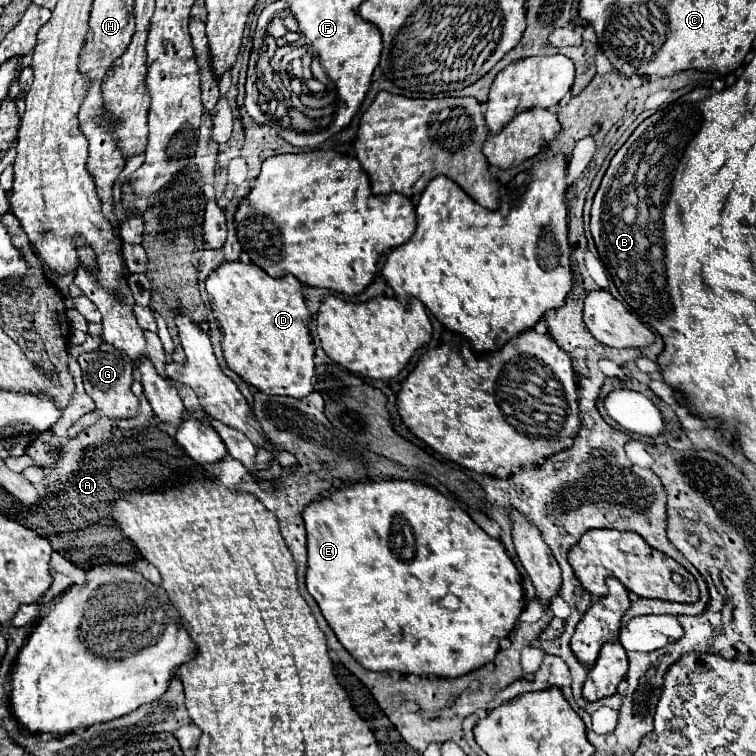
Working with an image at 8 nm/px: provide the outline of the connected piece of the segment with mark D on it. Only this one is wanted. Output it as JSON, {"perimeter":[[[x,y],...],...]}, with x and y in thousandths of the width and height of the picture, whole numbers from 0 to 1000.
{"perimeter":[[[299,345],[275,364],[270,377],[294,440],[302,485],[354,522],[405,525],[413,517],[418,459],[407,440],[410,411],[397,385],[399,374],[386,364],[360,369],[336,348]]]}

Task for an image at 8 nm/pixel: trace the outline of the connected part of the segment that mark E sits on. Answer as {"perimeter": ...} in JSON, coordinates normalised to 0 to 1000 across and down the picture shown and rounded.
{"perimeter":[[[534,634],[463,639],[447,647],[444,652],[434,657],[423,657],[421,663],[413,663],[413,668],[405,668],[399,687],[407,705],[407,755],[405,755],[407,784],[421,798],[429,819],[444,837],[447,848],[479,882],[489,888],[529,888],[529,890],[548,890],[548,893],[608,896],[651,874],[651,866],[656,866],[656,861],[661,858],[659,853],[661,845],[667,845],[677,835],[677,829],[685,821],[685,813],[693,806],[690,766],[683,755],[683,747],[672,737],[667,721],[659,713],[648,710],[632,692],[627,692],[622,679],[611,673],[601,657],[590,657],[574,644],[550,636],[534,636]]]}

